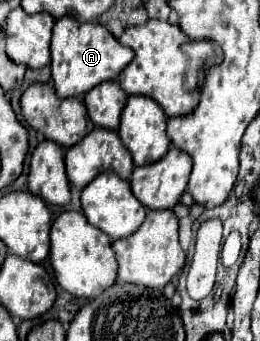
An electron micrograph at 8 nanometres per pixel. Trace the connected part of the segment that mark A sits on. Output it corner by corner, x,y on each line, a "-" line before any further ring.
62,17
54,23
52,31
52,79
58,97
78,97
88,93
102,81
116,79
120,71
132,61
132,49
120,45
114,35
100,23
78,23
72,17

